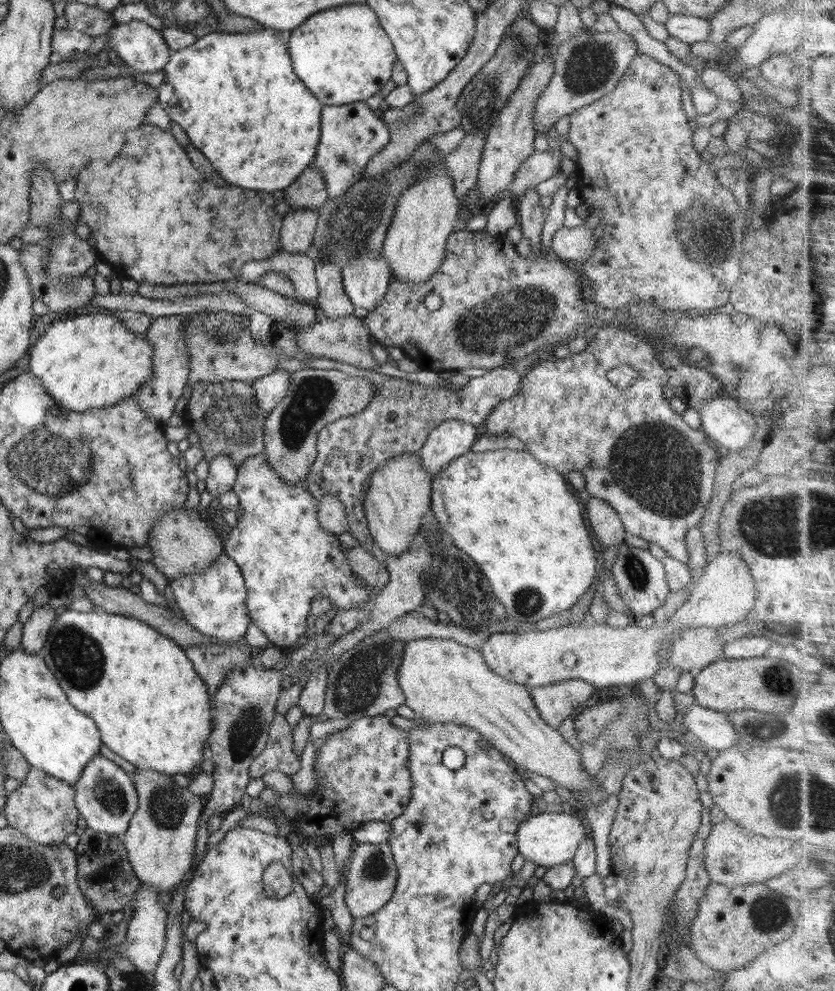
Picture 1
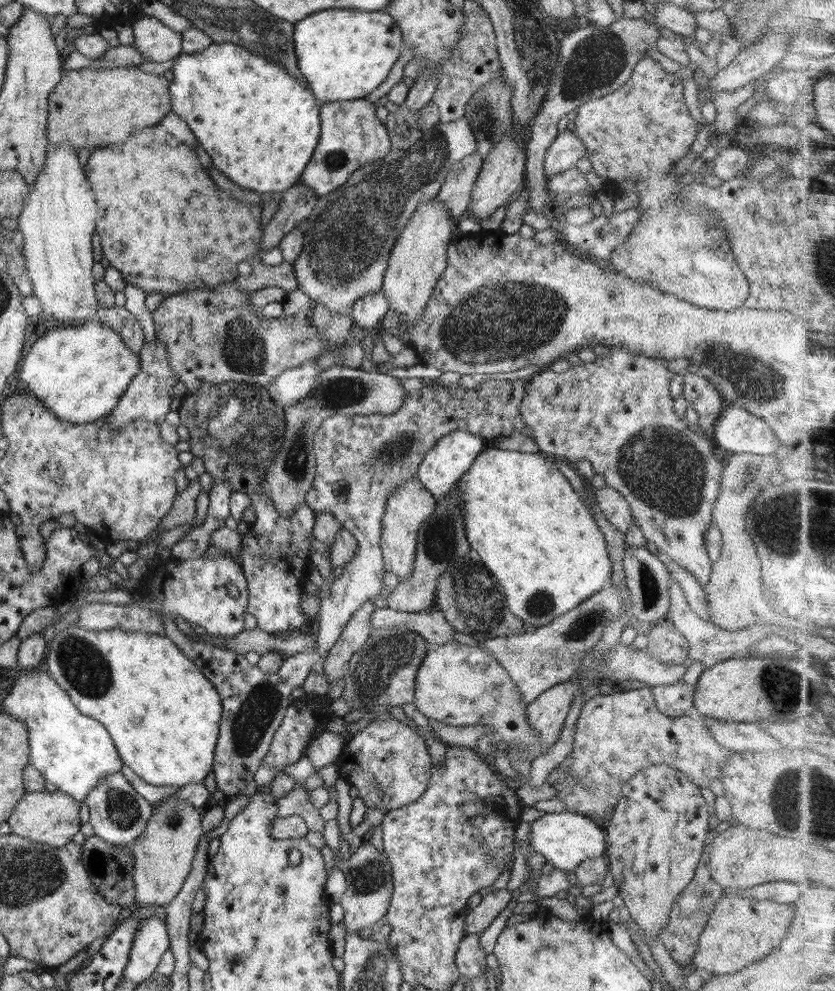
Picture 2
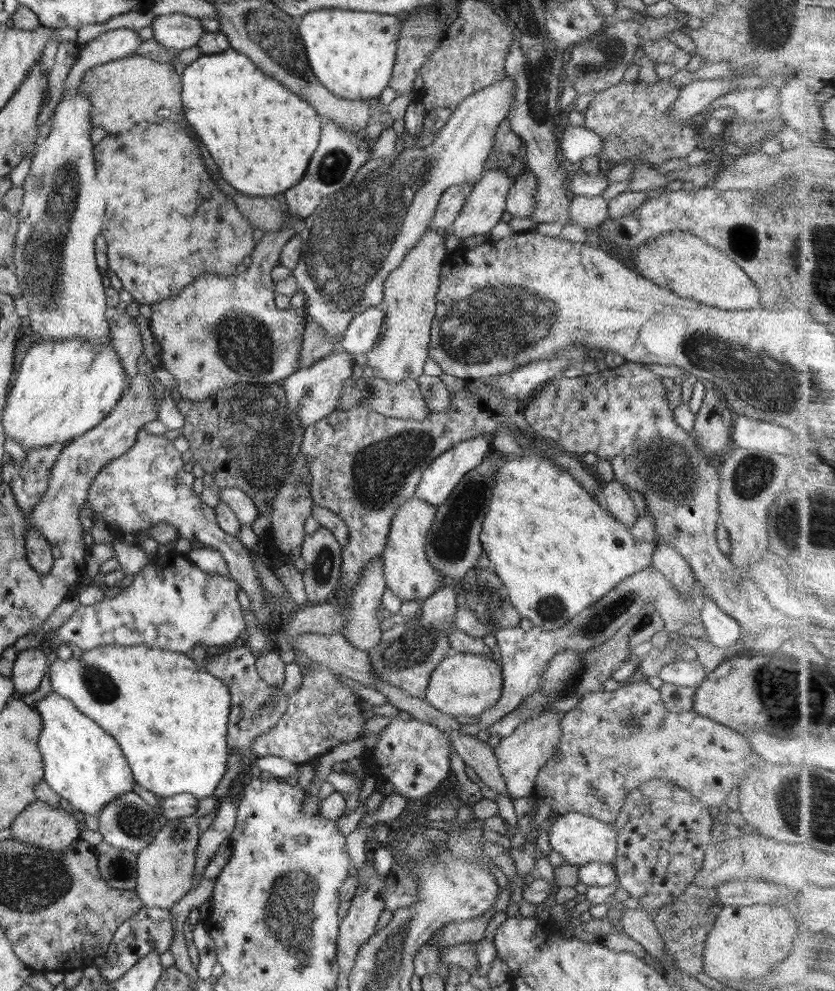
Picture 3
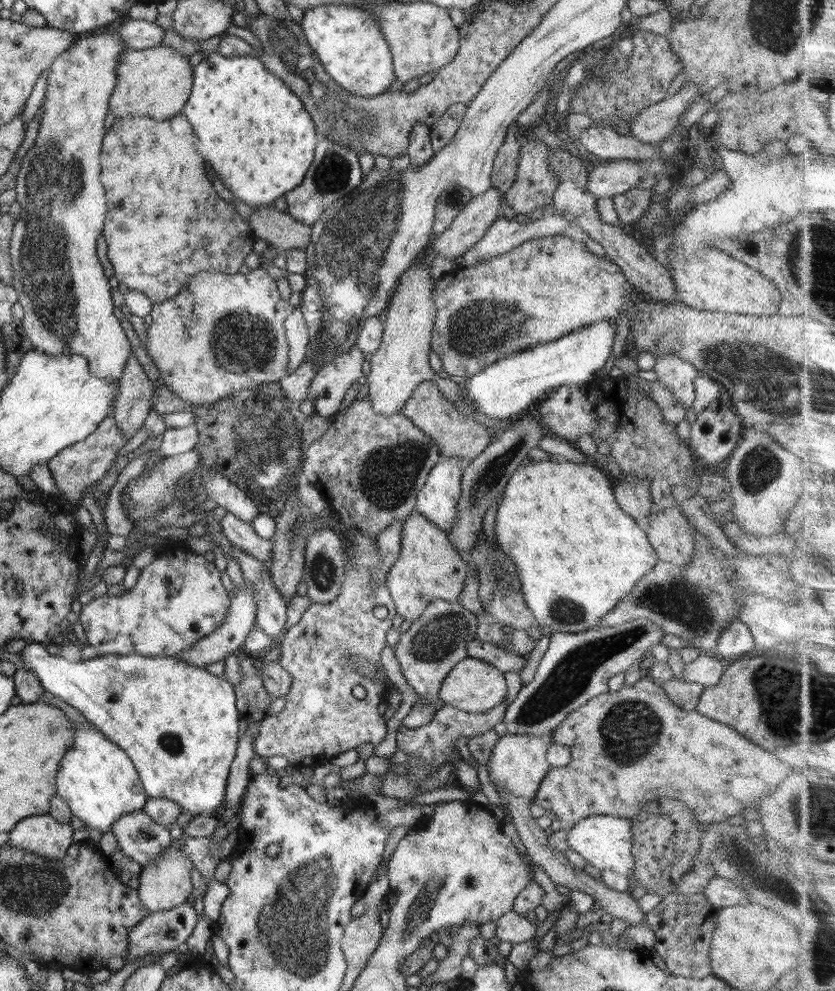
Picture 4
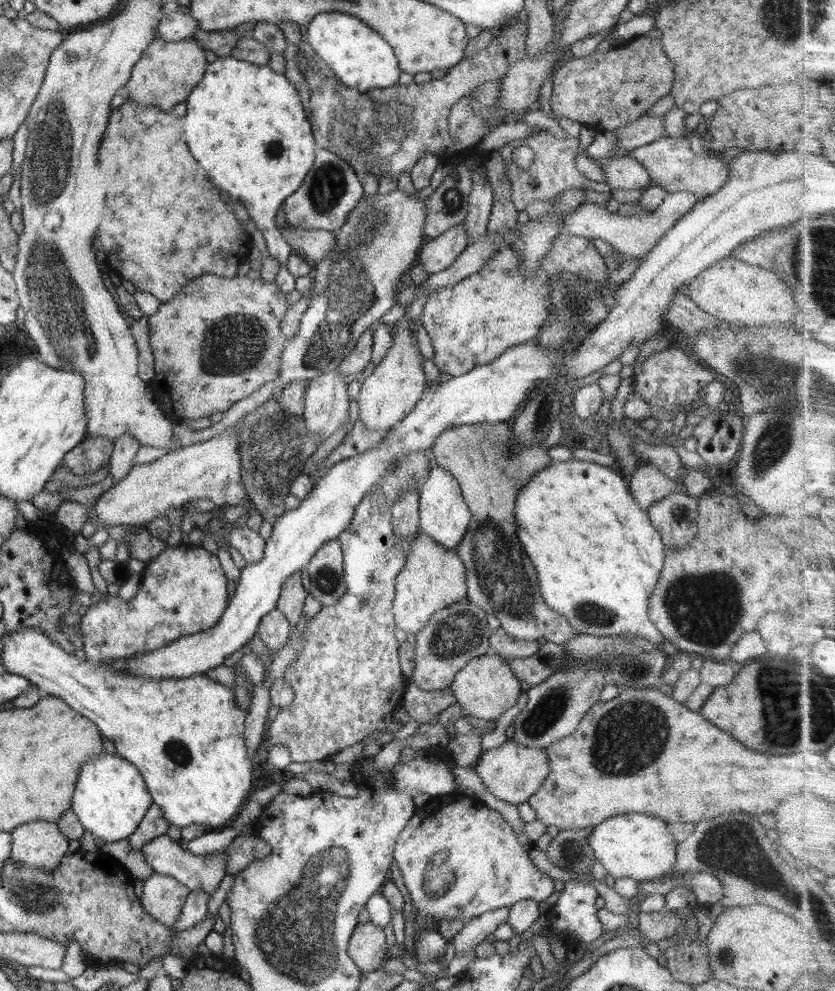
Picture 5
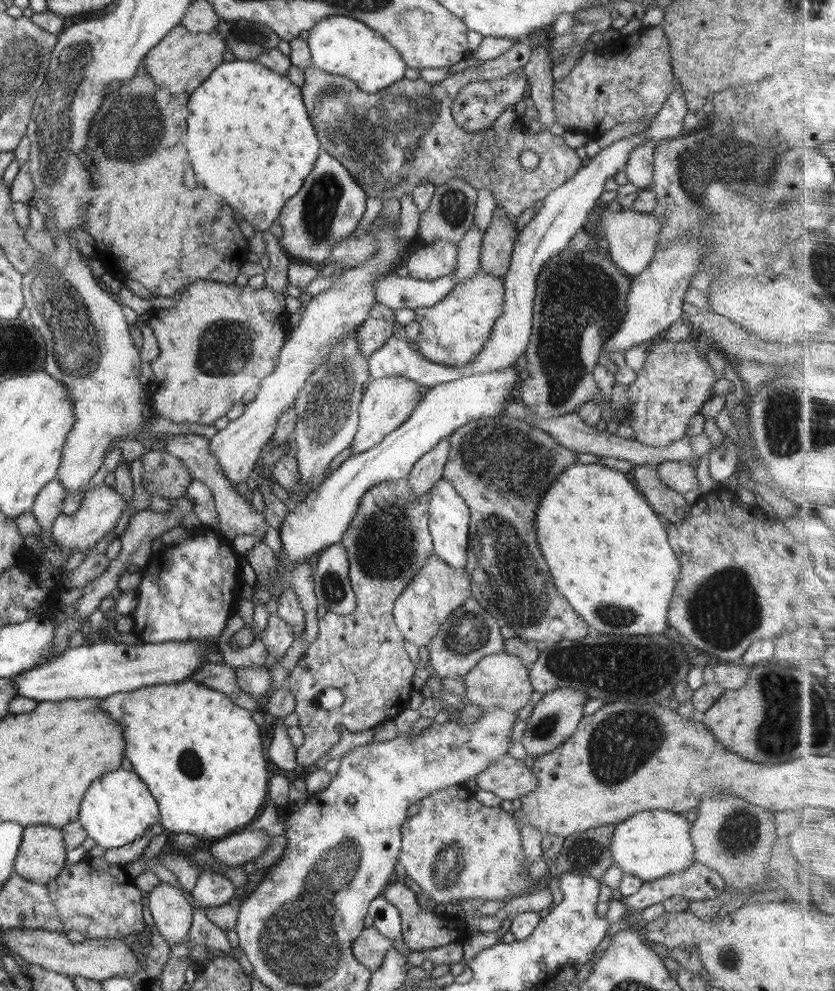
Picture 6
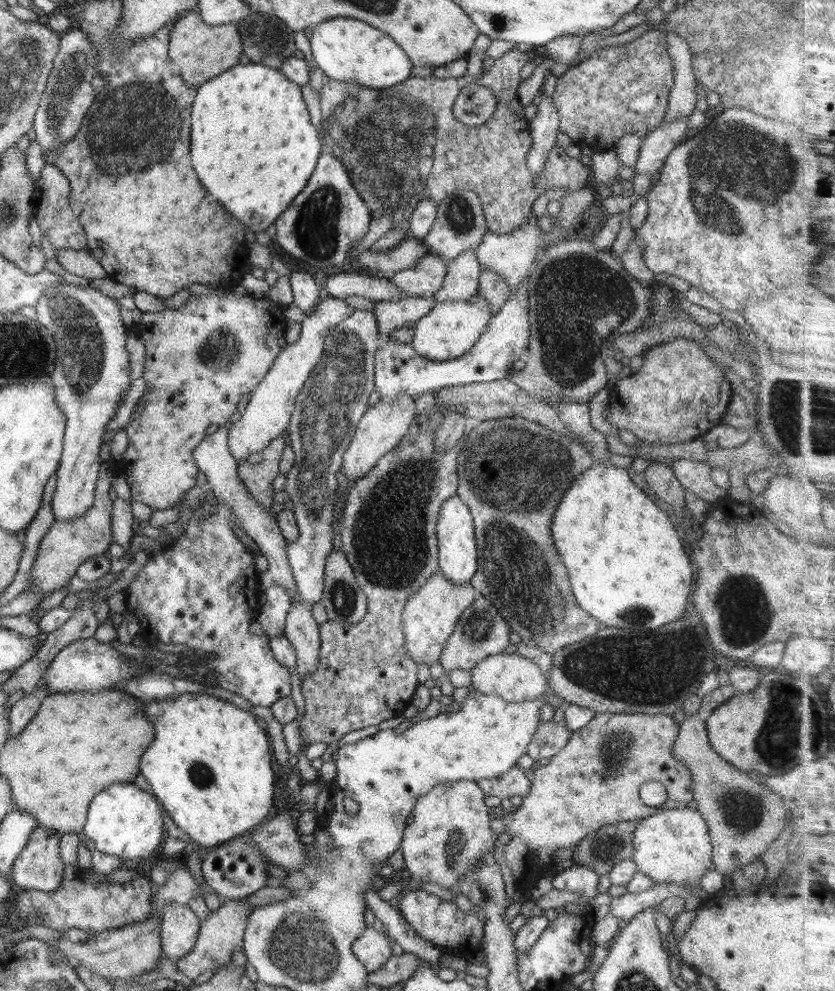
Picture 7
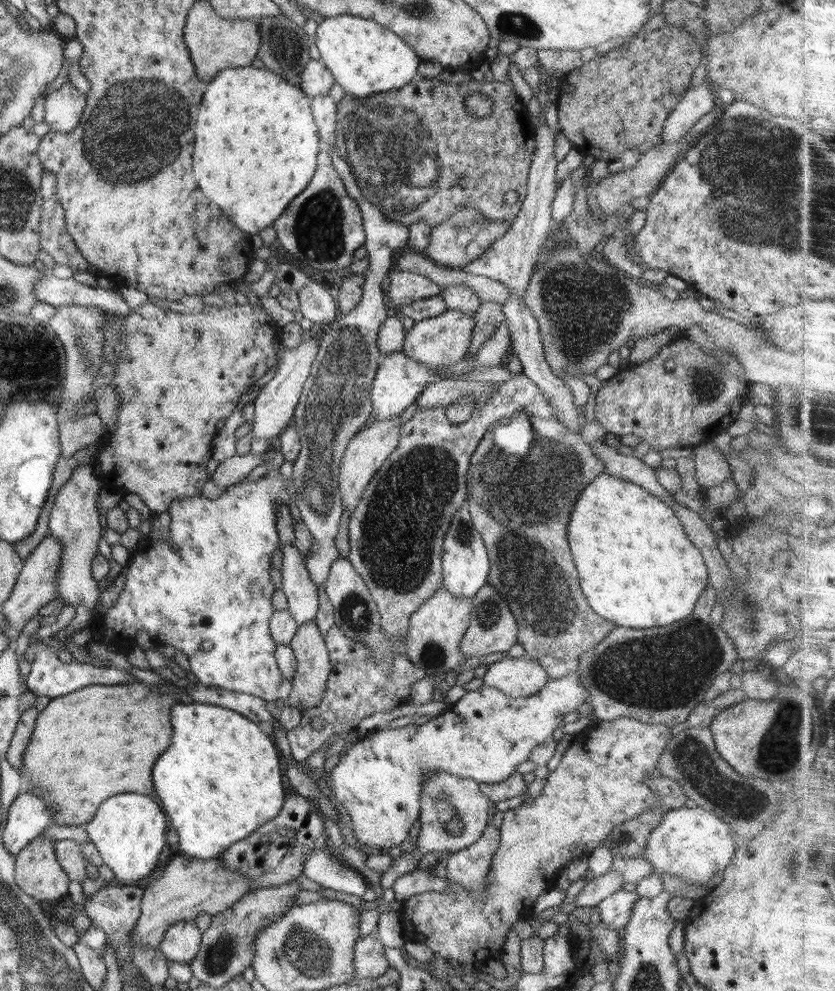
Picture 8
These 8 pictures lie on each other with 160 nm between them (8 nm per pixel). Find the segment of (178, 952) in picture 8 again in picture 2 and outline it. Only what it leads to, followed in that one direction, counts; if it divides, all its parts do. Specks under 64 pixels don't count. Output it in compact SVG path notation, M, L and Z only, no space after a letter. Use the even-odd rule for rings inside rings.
M176 794L162 799L162 801L152 809L152 814L141 836L129 846L135 858L133 881L135 882L136 892L135 904L130 906L128 912L143 906L153 904L164 906L172 902L172 899L180 892L188 873L191 871L195 854L203 837L204 830L201 827L200 812L194 805L191 805L188 801L179 799Z

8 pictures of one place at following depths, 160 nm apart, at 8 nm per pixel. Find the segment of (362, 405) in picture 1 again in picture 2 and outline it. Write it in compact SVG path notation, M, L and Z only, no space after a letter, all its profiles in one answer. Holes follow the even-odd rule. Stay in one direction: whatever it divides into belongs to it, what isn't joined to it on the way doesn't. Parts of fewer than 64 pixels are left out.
M334 365L315 378L311 395L284 408L286 426L283 428L282 442L263 484L263 489L272 500L278 516L290 518L294 510L306 505L306 494L312 487L316 470L313 440L322 422L335 414L392 414L402 406L407 393L399 380L381 372L366 372L361 368Z

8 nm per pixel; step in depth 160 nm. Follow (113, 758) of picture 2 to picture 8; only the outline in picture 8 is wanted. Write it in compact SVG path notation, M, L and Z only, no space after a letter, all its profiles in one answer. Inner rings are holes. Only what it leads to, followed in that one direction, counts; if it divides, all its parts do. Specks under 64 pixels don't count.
M120 793L107 798L88 823L86 832L102 857L103 864L115 874L115 883L146 884L159 870L158 856L167 845L166 814L148 795Z

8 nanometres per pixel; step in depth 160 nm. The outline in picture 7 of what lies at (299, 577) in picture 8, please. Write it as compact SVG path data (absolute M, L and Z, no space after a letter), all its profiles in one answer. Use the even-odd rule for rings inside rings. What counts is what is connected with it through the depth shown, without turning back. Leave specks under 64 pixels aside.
M224 426L214 427L198 443L198 446L192 451L196 466L200 472L206 475L208 485L212 487L212 493L218 503L226 503L234 511L234 515L238 519L237 524L260 547L262 555L266 556L269 561L268 569L258 576L260 590L264 591L269 586L278 585L287 592L292 605L296 604L296 602L302 602L286 554L288 542L281 534L277 521L268 516L268 512L252 498L252 495L247 492L243 482L239 479L237 474L238 462L233 454L230 454L228 448L228 431Z

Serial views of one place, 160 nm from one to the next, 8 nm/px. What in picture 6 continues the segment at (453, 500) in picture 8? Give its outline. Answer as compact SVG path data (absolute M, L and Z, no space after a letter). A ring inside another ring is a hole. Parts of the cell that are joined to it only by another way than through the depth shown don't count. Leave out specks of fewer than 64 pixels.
M410 474L400 481L386 481L370 488L362 496L358 511L346 530L341 544L349 560L349 579L356 597L356 610L347 617L338 617L332 612L319 618L319 631L312 644L306 649L302 660L291 669L286 686L295 698L295 712L304 733L304 742L296 750L299 769L310 769L311 765L324 757L340 740L342 730L362 732L368 728L384 724L394 719L408 708L410 692L413 690L412 677L415 664L412 663L406 649L404 637L394 621L394 604L404 587L424 566L428 556L434 552L433 541L428 526L428 502L430 492L414 497L408 485ZM324 688L338 688L344 694L344 704L338 712L324 710L318 702Z

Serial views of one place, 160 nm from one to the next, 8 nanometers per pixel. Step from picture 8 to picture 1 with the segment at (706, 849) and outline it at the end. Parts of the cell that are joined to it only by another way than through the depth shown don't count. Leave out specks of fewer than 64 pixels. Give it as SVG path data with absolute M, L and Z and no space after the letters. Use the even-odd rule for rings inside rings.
M544 811L535 816L529 816L522 821L516 830L519 853L525 860L532 860L534 864L547 868L562 863L571 863L574 853L582 839L590 837L583 820L571 811L555 813Z

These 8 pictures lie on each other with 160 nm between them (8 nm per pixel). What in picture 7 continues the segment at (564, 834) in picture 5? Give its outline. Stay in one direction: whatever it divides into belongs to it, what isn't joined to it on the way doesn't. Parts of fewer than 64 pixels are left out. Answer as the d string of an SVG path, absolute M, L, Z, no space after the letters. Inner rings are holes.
M639 819L620 820L587 834L573 848L574 863L591 868L599 876L608 874L616 863L631 858L631 838L638 823Z

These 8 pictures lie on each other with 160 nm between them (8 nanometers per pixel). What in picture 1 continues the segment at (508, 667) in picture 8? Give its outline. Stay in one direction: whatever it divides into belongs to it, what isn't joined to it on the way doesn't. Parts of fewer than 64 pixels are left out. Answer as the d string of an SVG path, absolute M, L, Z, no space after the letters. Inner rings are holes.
M436 637L406 641L399 662L397 681L404 693L406 706L409 706L419 718L430 723L454 723L477 730L519 771L530 770L534 774L546 776L561 788L569 790L574 796L576 792L581 792L583 796L580 800L586 809L600 804L605 799L605 794L602 789L599 789L595 776L590 775L582 767L580 754L560 735L558 730L542 720L529 688L498 676L486 664L479 650L458 644L454 640Z

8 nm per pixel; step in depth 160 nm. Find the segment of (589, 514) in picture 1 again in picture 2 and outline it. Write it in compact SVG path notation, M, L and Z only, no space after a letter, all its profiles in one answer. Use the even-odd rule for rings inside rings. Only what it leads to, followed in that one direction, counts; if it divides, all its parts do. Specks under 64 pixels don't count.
M612 487L600 488L595 498L597 498L598 507L604 514L604 518L620 532L626 533L632 526L632 511L626 499Z

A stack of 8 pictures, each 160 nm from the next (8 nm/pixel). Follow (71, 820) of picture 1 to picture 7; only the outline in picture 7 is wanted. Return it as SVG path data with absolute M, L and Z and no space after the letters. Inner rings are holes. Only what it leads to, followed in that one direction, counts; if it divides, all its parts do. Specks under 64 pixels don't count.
M44 826L32 831L11 870L16 888L50 892L60 886L66 865L59 853L60 839L60 833Z

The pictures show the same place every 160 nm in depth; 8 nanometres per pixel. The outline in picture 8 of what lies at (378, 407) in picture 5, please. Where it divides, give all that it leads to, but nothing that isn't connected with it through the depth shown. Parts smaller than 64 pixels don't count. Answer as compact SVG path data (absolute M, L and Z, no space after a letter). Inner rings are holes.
M403 416L382 419L381 421L375 420L370 426L358 431L350 439L341 458L340 475L338 475L340 496L342 496L344 510L350 511L351 514L354 512L354 508L358 506L358 501L362 498L362 493L366 490L366 486L370 484L370 480L374 478L374 474L378 472L384 461L398 446L403 422Z

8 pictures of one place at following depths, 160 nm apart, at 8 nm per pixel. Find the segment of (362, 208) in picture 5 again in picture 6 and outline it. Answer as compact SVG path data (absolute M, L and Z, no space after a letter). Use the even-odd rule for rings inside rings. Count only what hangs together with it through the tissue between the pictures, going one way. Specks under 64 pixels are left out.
M371 224L359 234L360 237L369 234L377 240L375 255L358 266L342 268L335 275L338 282L334 282L334 286L314 295L310 302L304 305L300 322L290 330L282 345L279 361L271 374L260 381L260 388L254 400L245 404L243 415L230 421L209 440L209 451L217 458L224 475L228 476L232 483L247 482L253 474L252 470L262 447L275 433L278 419L295 404L308 377L327 361L327 356L349 332L357 330L369 317L370 309L377 303L377 294L372 283L398 269L396 264L408 252L407 246L397 241L395 229L396 226L385 233L377 233ZM102 484L86 491L80 507L74 515L64 515L61 513L54 520L51 528L56 548L66 551L69 556L74 554L74 552L83 552L96 546L104 536L114 531L116 522L118 522L124 510L126 511L129 506L112 487Z

